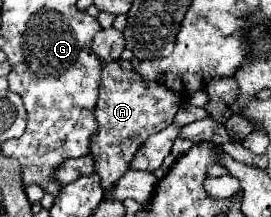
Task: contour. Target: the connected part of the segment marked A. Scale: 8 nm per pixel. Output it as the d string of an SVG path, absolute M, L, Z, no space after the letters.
M119 60L105 62L101 68L99 100L93 108L97 120L97 132L91 138L91 154L95 156L95 172L101 176L101 186L107 190L129 168L133 154L151 134L161 132L173 122L173 116L181 108L181 98L157 82L145 82L137 72L123 70Z

